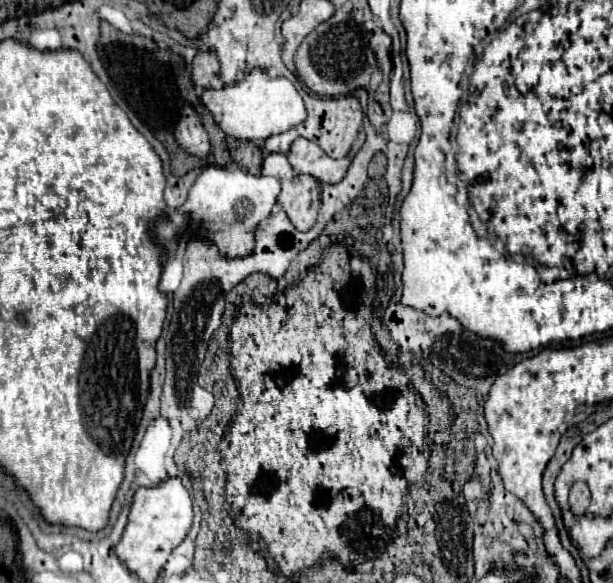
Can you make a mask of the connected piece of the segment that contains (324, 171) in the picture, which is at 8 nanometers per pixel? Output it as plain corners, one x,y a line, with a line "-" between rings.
360,131
356,143
352,145
352,153
346,155
344,159
332,159
320,149
318,143
304,139
304,137
298,137
290,147
288,161
296,173
308,173
324,183
338,183
346,175
348,167
352,165
354,155
364,145
364,137
366,137
364,131

